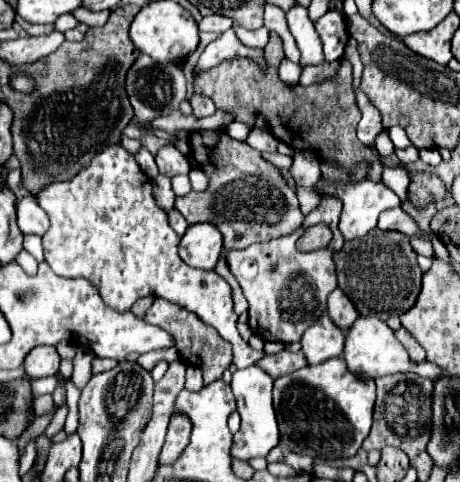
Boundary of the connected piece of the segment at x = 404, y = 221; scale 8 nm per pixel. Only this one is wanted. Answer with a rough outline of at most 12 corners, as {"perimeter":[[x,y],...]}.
{"perimeter":[[401,206],[381,212],[377,228],[397,230],[407,236],[421,234],[419,226]]}

